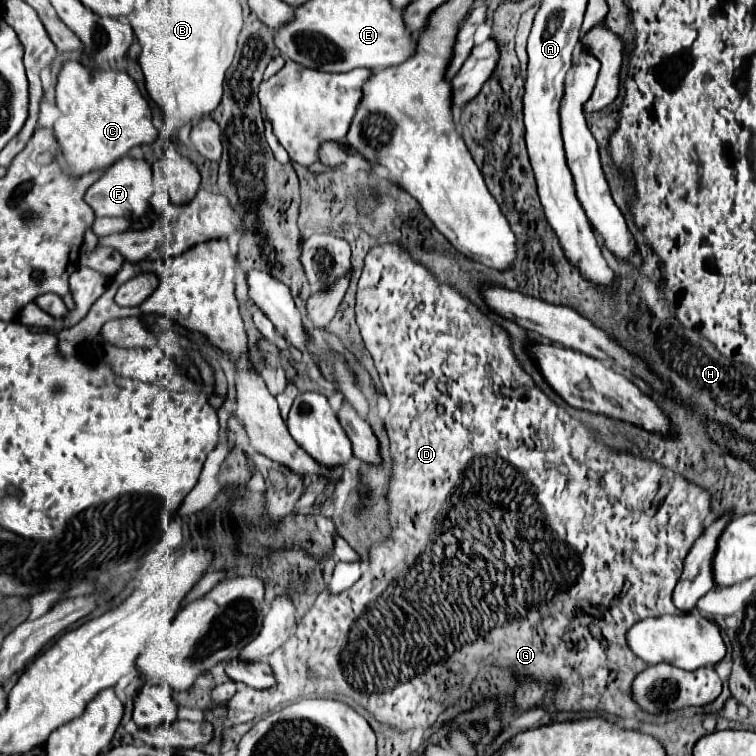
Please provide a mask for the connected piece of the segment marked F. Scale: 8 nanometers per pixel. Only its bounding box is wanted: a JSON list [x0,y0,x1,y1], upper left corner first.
[85,156,153,220]

